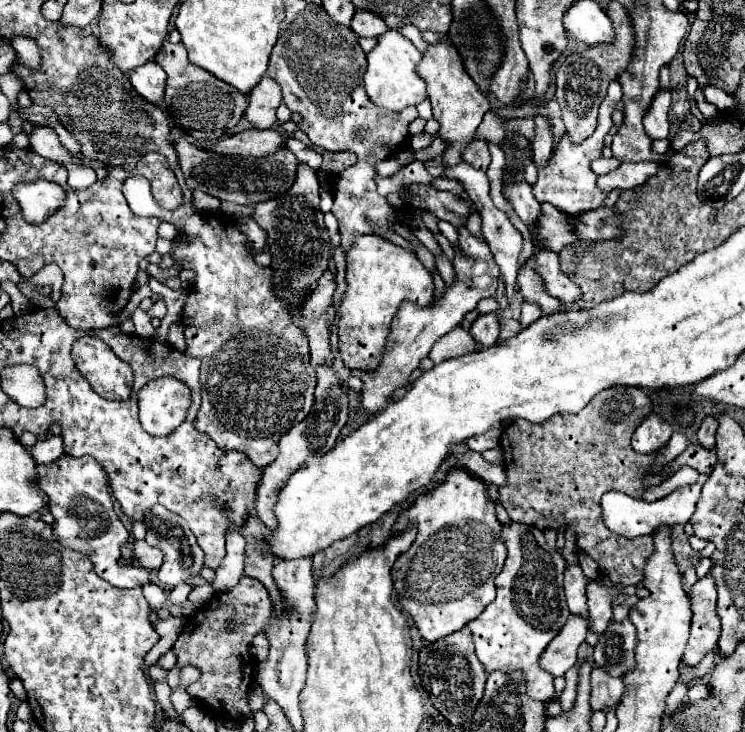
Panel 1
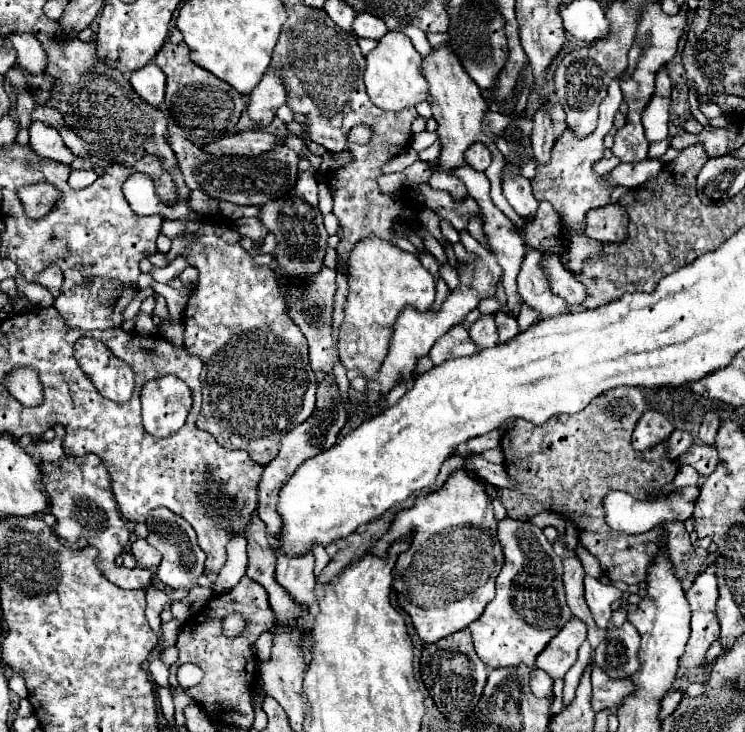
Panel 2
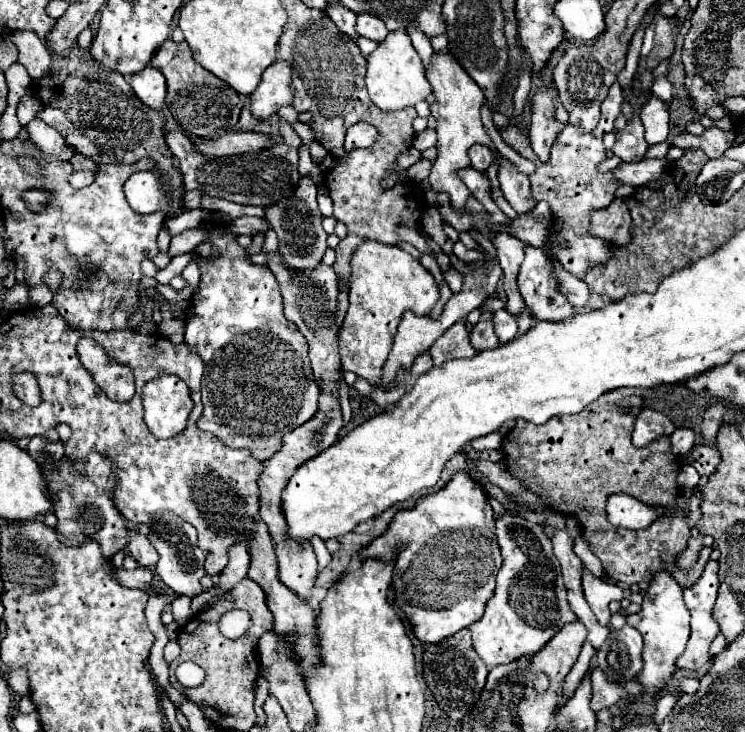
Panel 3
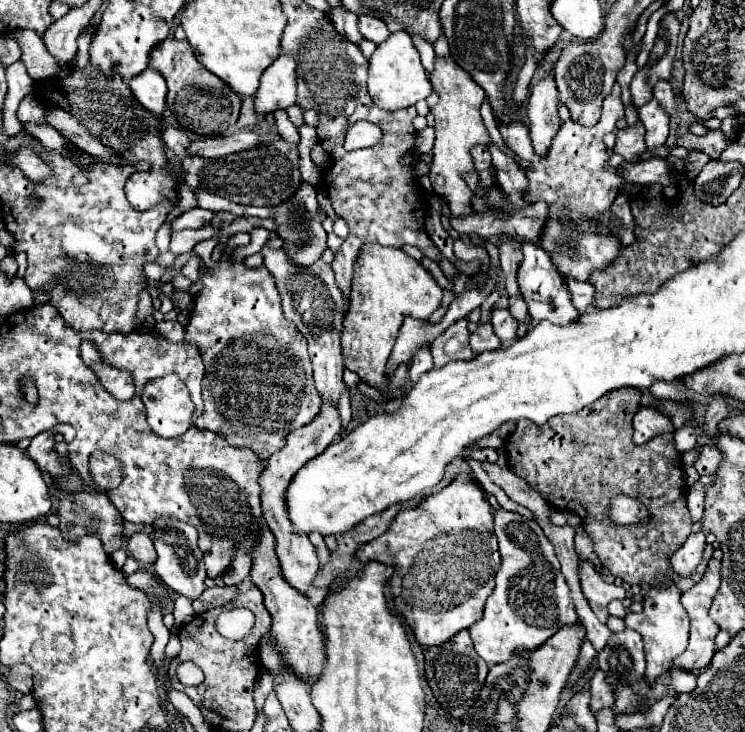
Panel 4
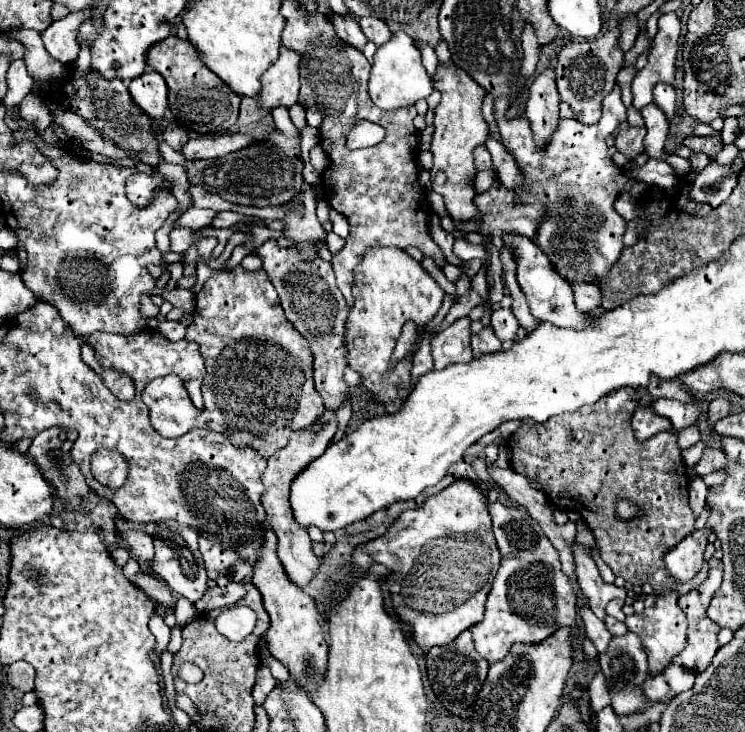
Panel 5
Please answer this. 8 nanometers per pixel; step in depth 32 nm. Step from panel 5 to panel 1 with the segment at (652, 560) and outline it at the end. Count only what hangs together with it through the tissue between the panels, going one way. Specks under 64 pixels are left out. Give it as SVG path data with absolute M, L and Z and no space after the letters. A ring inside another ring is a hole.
M608 388L608 392L600 392L600 396L594 396L578 414L568 416L554 416L546 420L544 424L532 424L528 420L514 420L508 428L504 428L504 434L500 438L500 448L504 454L504 468L508 476L508 486L500 488L500 504L506 508L508 516L516 522L534 524L538 516L550 516L552 524L550 528L556 528L558 524L570 526L576 532L578 548L590 554L598 566L600 572L610 578L614 584L638 584L644 580L644 566L648 558L654 552L654 536L640 536L640 538L624 538L614 532L610 532L602 520L602 506L600 498L608 490L620 490L628 496L642 498L648 486L642 482L646 476L654 476L650 472L652 464L656 462L658 452L650 454L638 454L630 446L630 438L634 434L634 428L640 424L640 416L650 412L650 398L640 388ZM682 524L670 526L670 538L672 538L674 562L678 564L680 574L684 574L688 568L696 568L703 557L701 553L696 553L696 550L692 550Z

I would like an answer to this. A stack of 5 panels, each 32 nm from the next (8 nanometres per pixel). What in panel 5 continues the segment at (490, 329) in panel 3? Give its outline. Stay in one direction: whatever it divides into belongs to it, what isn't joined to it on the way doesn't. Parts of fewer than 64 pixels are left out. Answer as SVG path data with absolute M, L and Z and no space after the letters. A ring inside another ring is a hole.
M482 328L478 334L472 336L472 352L474 358L480 358L484 354L494 354L502 350L502 342L496 338L496 334L492 332L492 328Z

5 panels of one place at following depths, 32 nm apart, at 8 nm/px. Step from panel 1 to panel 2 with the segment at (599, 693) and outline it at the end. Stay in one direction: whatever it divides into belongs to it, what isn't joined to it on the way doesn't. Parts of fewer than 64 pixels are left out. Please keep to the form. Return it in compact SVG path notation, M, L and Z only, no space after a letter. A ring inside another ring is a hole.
M594 668L592 672L592 708L594 712L604 708L618 706L628 694L632 694L636 686L628 680L608 680L602 668Z

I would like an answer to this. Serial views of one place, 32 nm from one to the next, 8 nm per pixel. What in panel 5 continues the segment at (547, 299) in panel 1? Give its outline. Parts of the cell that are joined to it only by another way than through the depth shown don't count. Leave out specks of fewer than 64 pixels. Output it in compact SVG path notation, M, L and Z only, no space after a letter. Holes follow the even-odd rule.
M504 234L502 240L504 240L504 246L510 250L514 262L516 262L516 278L518 278L522 292L526 294L526 298L530 302L532 314L542 322L552 322L554 326L586 330L592 324L590 314L576 308L572 286L564 278L556 276L556 270L552 268L548 256L540 254L540 250L532 244L532 240L528 240L522 234Z

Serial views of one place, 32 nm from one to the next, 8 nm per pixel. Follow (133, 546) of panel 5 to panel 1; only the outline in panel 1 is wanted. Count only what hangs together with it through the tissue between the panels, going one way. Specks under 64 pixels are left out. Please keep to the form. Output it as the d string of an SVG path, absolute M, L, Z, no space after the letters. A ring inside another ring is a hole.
M144 540L134 542L134 556L136 562L148 570L158 570L162 564L162 552L154 546L148 546Z

